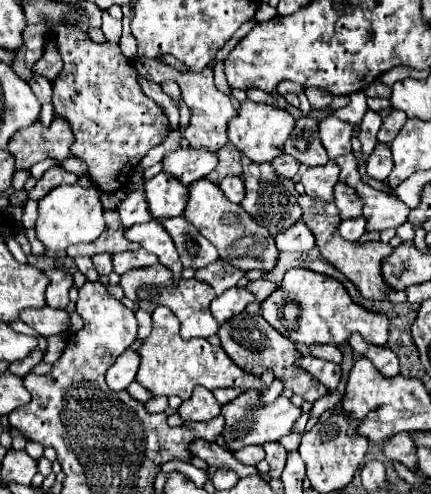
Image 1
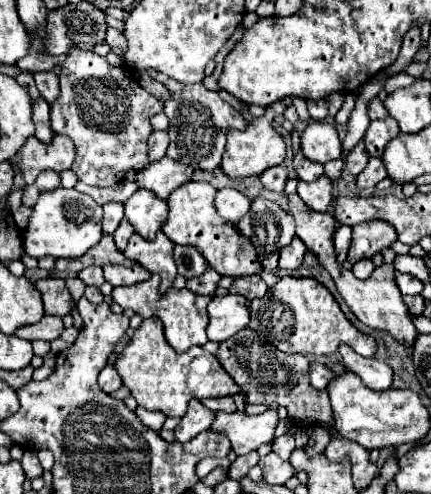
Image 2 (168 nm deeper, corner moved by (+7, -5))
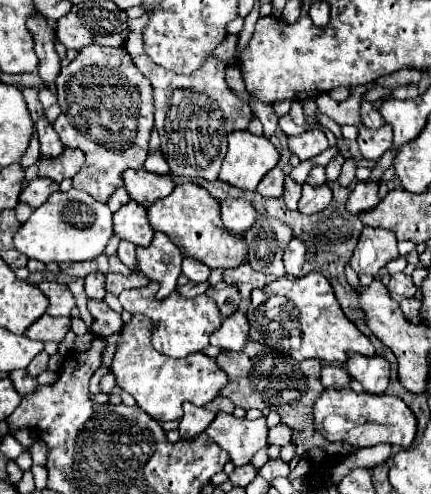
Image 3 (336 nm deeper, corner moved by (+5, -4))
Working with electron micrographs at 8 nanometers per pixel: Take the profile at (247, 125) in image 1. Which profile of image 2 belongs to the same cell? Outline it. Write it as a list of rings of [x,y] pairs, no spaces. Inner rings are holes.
[[[287,97],[279,102],[273,103],[266,108],[265,114],[259,118],[253,118],[243,132],[229,130],[227,132],[227,148],[221,160],[221,168],[231,178],[245,178],[253,174],[261,174],[263,170],[271,166],[279,166],[285,160],[285,140],[283,136],[273,128],[273,120],[279,114],[283,114],[287,106],[292,106],[292,98]]]

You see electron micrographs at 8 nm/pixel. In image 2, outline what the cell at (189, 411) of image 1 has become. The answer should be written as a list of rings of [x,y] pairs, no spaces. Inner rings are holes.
[[[197,398],[189,400],[189,408],[187,408],[185,416],[183,416],[181,422],[175,426],[175,438],[177,438],[179,442],[189,442],[189,440],[195,438],[199,432],[207,430],[207,428],[211,426],[213,418],[215,418],[215,414],[213,414],[209,408],[205,408],[205,406],[201,404],[201,400],[197,400]]]

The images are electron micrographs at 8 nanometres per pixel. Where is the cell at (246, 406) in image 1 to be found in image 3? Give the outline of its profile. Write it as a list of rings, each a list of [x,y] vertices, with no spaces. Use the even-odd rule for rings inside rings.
[[[219,411],[213,423],[205,429],[205,433],[229,453],[235,467],[247,465],[251,457],[267,445],[265,417],[249,421],[235,419],[233,415]]]

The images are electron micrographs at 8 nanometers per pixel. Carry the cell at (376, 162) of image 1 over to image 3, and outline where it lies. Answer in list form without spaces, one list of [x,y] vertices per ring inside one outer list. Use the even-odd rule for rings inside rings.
[[[359,181],[347,199],[347,211],[351,215],[359,215],[359,213],[365,213],[365,211],[377,207],[379,205],[377,189],[379,187],[373,181],[365,181],[365,183]]]

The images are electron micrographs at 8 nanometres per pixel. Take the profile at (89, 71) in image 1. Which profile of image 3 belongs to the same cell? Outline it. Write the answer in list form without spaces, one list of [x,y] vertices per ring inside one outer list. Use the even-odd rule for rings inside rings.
[[[87,45],[61,69],[57,97],[61,115],[53,129],[65,147],[81,149],[87,157],[83,169],[73,177],[73,187],[107,203],[113,191],[123,185],[121,173],[125,169],[143,169],[153,129],[151,81],[135,67],[123,47]]]

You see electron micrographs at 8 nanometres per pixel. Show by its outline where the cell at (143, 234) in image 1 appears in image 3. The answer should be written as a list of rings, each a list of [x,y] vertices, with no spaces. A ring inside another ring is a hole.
[[[155,233],[149,247],[137,247],[137,261],[143,275],[157,281],[161,287],[157,299],[169,297],[177,287],[183,255],[165,233]]]

